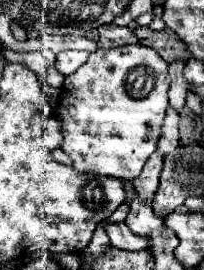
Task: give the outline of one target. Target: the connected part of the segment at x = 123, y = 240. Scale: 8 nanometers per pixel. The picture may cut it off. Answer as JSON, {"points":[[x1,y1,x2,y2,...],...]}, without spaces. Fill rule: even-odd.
{"points":[[107,223,105,231,109,235,109,241,113,247,117,249,125,249,125,251,139,251,139,249,147,249,147,241,139,239,137,235,133,235,129,231,129,227,125,223]]}

